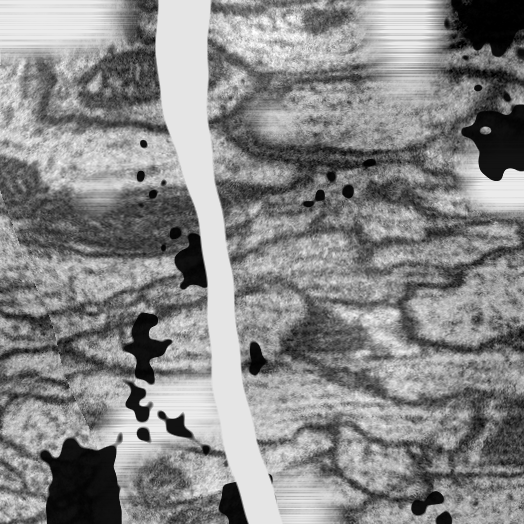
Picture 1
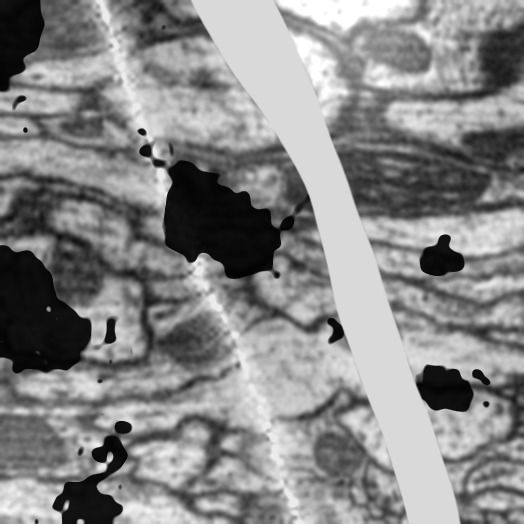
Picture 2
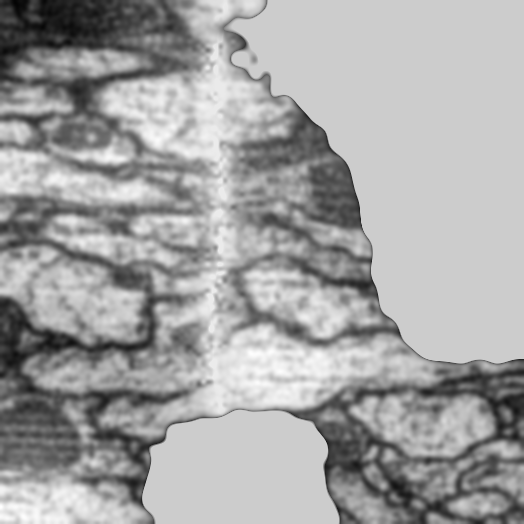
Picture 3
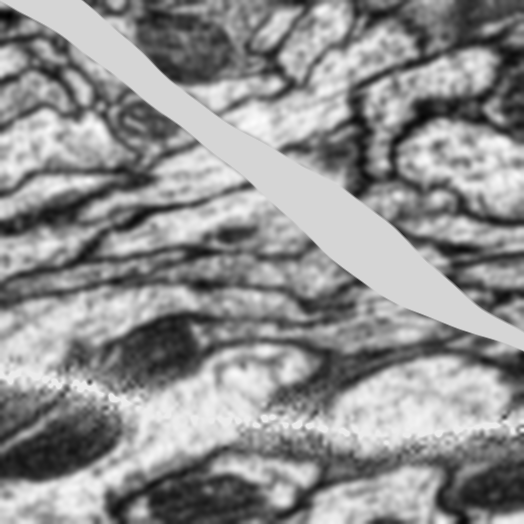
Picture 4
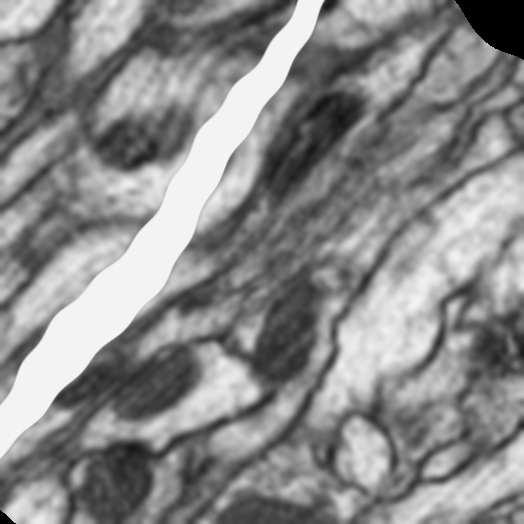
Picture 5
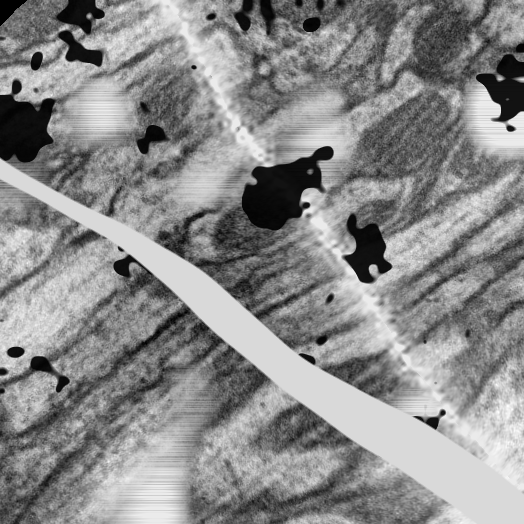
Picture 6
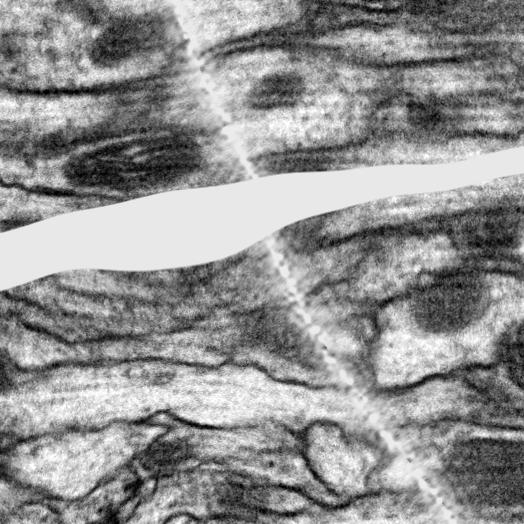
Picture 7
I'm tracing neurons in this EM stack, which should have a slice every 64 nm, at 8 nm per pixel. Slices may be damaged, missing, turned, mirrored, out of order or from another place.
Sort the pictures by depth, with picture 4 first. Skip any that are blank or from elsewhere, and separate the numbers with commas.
4, 1, 3, 2, 7, 5, 6

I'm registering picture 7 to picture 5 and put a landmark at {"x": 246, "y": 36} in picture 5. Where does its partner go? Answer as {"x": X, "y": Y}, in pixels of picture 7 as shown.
{"x": 110, "y": 99}

